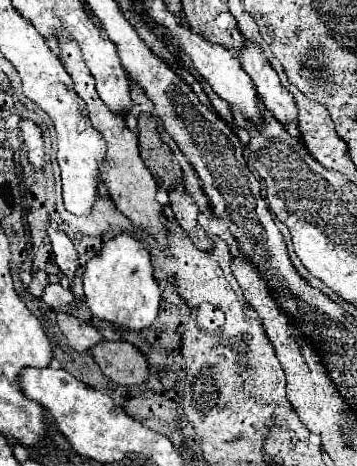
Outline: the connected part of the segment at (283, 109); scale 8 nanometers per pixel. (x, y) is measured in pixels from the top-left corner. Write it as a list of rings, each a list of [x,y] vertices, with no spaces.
[[[250,41],[238,55],[244,71],[252,77],[256,91],[268,111],[286,127],[286,131],[296,129],[296,101],[290,91],[286,91],[276,75],[276,71],[266,61],[264,53]]]

